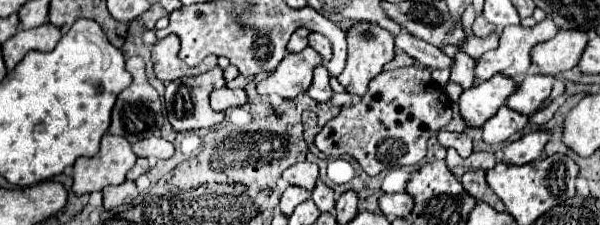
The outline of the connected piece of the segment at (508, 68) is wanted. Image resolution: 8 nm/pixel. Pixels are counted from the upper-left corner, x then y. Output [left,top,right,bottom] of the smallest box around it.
[474,18,558,84]

